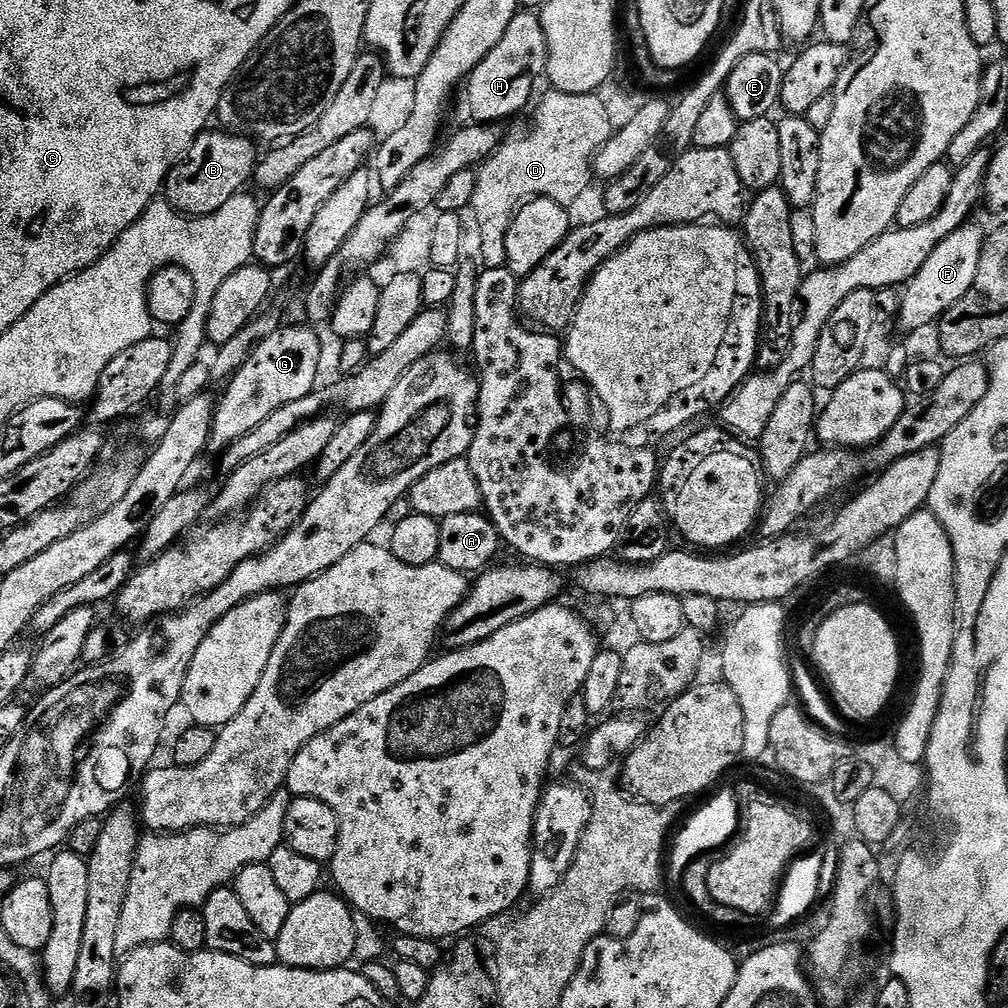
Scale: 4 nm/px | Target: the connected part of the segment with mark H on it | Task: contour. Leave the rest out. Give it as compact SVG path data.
M532 10L517 11L510 26L506 26L506 34L502 34L502 42L498 42L498 46L486 54L486 58L466 81L468 112L473 116L471 119L492 126L497 123L495 120L504 120L522 111L536 84L536 68L544 70L547 66L548 39L539 15Z

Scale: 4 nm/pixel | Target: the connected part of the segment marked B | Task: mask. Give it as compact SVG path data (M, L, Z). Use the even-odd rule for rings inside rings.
M205 130L201 132L190 146L190 150L185 152L182 159L173 168L172 173L166 181L166 199L177 212L189 217L199 218L201 216L209 216L219 210L225 208L230 202L230 198L241 195L245 190L244 183L253 179L256 162L258 159L257 145L249 140L246 136L233 136L227 130Z

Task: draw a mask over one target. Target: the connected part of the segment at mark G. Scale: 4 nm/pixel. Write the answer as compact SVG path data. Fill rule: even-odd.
M281 326L252 351L250 358L227 381L228 393L216 400L209 453L223 453L238 438L250 434L258 422L266 422L274 410L282 410L282 406L290 406L290 402L298 402L298 398L306 398L314 391L320 376L320 340L308 328Z

